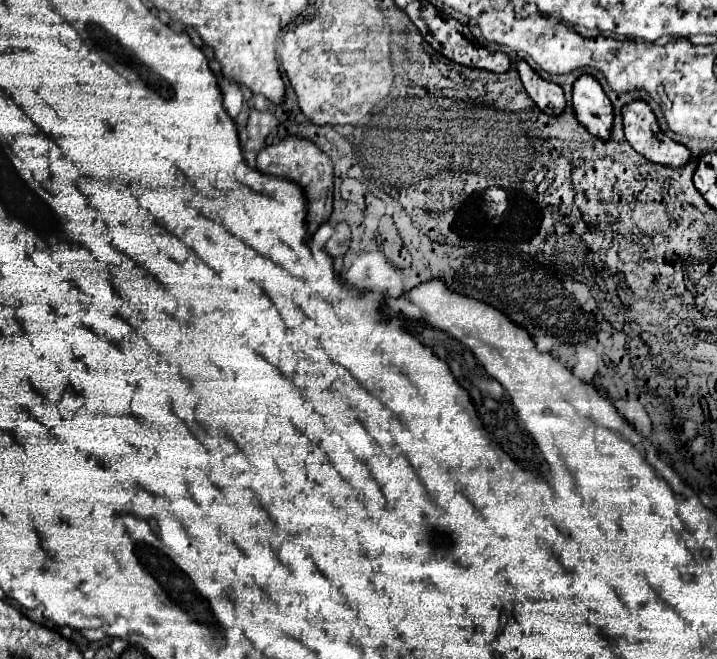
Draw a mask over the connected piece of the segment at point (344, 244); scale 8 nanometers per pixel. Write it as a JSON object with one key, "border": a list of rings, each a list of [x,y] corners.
{"border":[[[340,222],[334,226],[334,234],[326,242],[324,250],[332,258],[338,258],[338,256],[344,256],[348,252],[348,246],[350,246],[350,226],[346,222]]]}

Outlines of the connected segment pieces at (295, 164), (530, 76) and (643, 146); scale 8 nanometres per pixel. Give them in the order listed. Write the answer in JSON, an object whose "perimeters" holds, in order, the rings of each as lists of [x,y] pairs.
{"perimeters":[[[[288,136],[282,142],[264,148],[258,154],[258,172],[276,176],[276,178],[286,178],[290,182],[296,182],[302,188],[302,192],[306,196],[306,208],[308,208],[306,224],[308,224],[310,234],[314,234],[318,230],[318,226],[328,222],[330,212],[332,212],[334,174],[332,174],[330,158],[316,144],[312,144],[310,140],[304,140],[304,138]]],[[[518,62],[518,72],[520,72],[520,80],[528,92],[528,96],[534,100],[534,104],[550,114],[550,116],[558,116],[564,112],[566,108],[566,98],[560,86],[556,86],[554,82],[542,80],[526,62]]],[[[636,100],[624,106],[622,118],[626,140],[646,160],[670,168],[680,168],[692,158],[686,146],[676,144],[658,128],[656,116],[646,102]]]]}

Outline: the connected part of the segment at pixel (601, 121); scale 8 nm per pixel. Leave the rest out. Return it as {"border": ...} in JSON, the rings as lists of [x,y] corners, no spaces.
{"border":[[[580,76],[574,84],[574,114],[578,122],[596,138],[610,138],[614,108],[594,76]]]}

